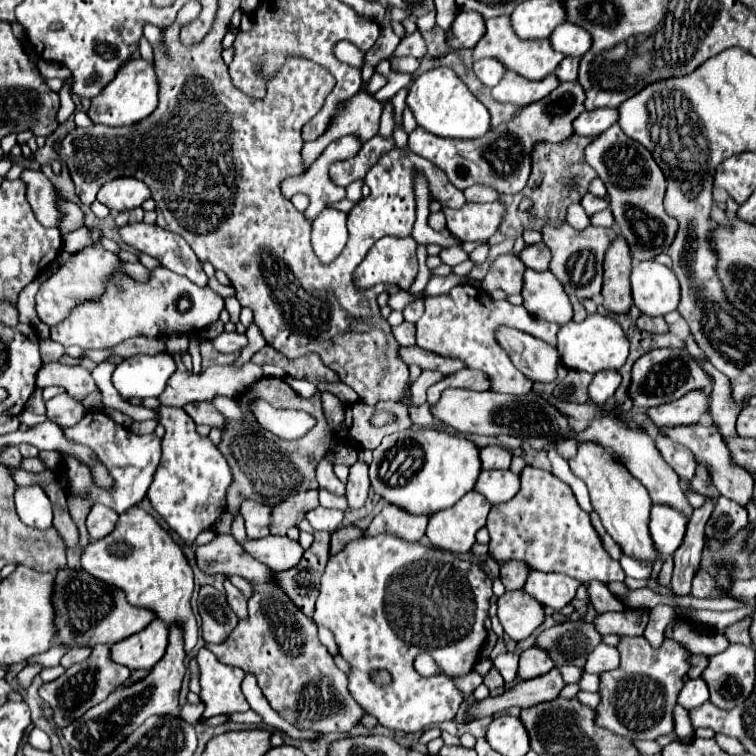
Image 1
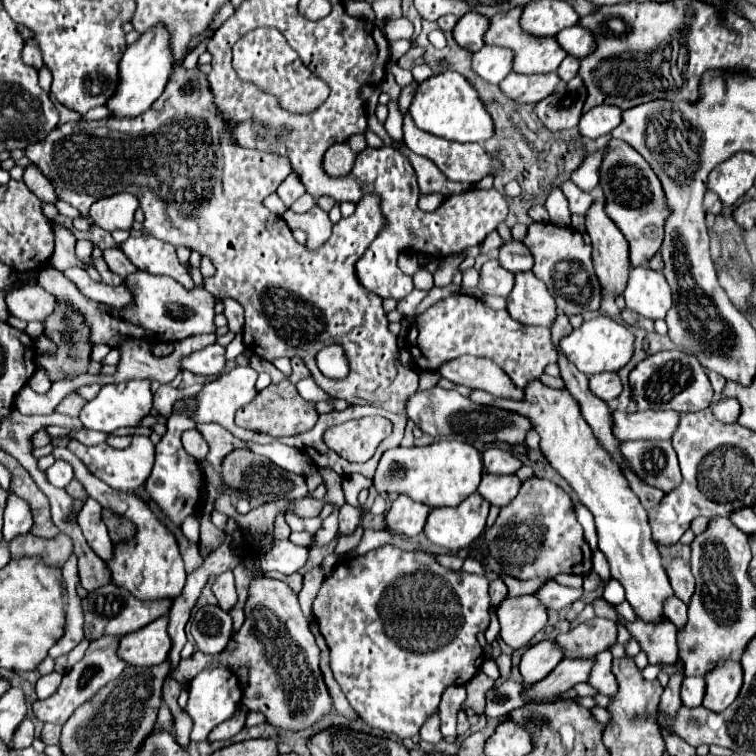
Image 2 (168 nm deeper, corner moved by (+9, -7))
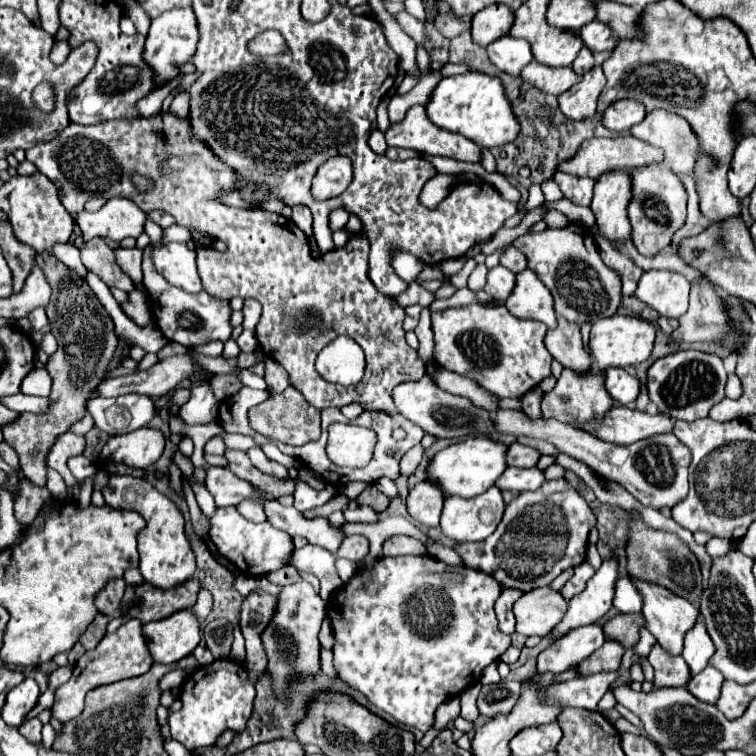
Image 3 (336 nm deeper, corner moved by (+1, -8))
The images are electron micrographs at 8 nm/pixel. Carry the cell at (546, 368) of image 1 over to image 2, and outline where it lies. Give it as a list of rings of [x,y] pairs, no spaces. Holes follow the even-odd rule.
[[[532,379],[524,391],[524,401],[508,405],[510,411],[522,413],[534,423],[540,435],[540,449],[548,463],[568,481],[578,499],[594,515],[598,549],[606,555],[612,577],[626,589],[626,599],[634,607],[636,615],[644,621],[658,621],[664,615],[662,603],[668,595],[672,595],[672,587],[658,545],[652,539],[646,509],[628,487],[618,465],[598,447],[594,433],[590,433],[588,423],[578,411],[578,403],[574,403],[574,397],[566,389],[552,389],[540,379]]]

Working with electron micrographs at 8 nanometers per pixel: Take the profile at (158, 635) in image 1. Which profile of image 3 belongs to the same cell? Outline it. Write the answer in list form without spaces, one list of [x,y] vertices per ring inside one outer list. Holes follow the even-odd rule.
[[[180,610],[158,622],[148,622],[142,630],[154,662],[162,664],[182,660],[200,644],[200,622],[192,610]]]

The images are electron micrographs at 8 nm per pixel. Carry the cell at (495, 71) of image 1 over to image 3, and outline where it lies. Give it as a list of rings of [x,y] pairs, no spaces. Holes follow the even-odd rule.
[[[502,36],[488,46],[492,64],[496,64],[506,74],[520,74],[526,64],[534,60],[530,44],[524,38]]]

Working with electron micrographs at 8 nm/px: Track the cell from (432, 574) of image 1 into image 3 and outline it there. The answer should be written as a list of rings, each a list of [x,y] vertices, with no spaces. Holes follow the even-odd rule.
[[[394,556],[394,558],[382,558],[376,562],[374,570],[360,570],[354,574],[354,578],[344,584],[328,602],[328,616],[330,616],[330,622],[332,622],[332,628],[334,628],[334,668],[338,672],[338,676],[342,680],[346,680],[354,690],[360,690],[374,706],[382,708],[384,712],[392,714],[398,722],[406,724],[406,726],[412,726],[412,728],[418,728],[422,732],[428,732],[434,724],[434,712],[436,708],[446,702],[448,698],[454,698],[458,696],[458,692],[464,692],[466,686],[470,684],[476,684],[484,672],[484,668],[494,662],[508,646],[510,646],[510,636],[502,634],[500,628],[498,628],[498,620],[496,620],[496,612],[494,612],[494,602],[498,600],[502,592],[502,586],[492,578],[488,576],[486,572],[480,572],[480,570],[470,570],[466,566],[460,566],[460,570],[432,558],[432,556]]]

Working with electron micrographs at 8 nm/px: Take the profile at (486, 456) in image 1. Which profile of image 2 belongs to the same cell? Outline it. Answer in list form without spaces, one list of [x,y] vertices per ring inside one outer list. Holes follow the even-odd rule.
[[[500,447],[486,449],[482,453],[482,461],[484,461],[486,473],[496,473],[496,475],[514,473],[522,467],[520,459],[510,449],[500,449]]]

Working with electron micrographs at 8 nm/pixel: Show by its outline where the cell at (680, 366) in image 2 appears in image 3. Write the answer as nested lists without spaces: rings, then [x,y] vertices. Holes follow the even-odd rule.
[[[696,350],[664,356],[656,360],[648,370],[650,400],[660,408],[662,414],[676,420],[694,422],[698,418],[706,418],[710,408],[726,398],[724,386],[726,386],[726,370],[722,358]]]

